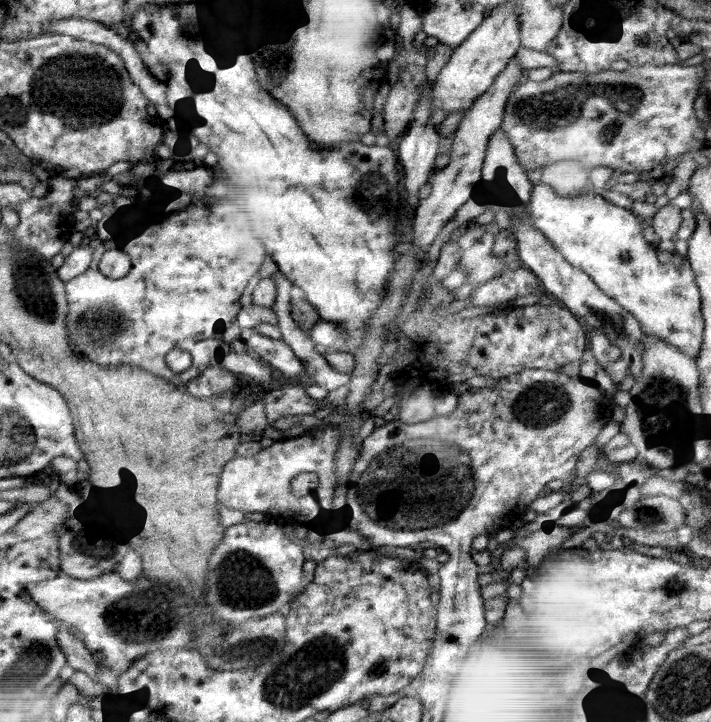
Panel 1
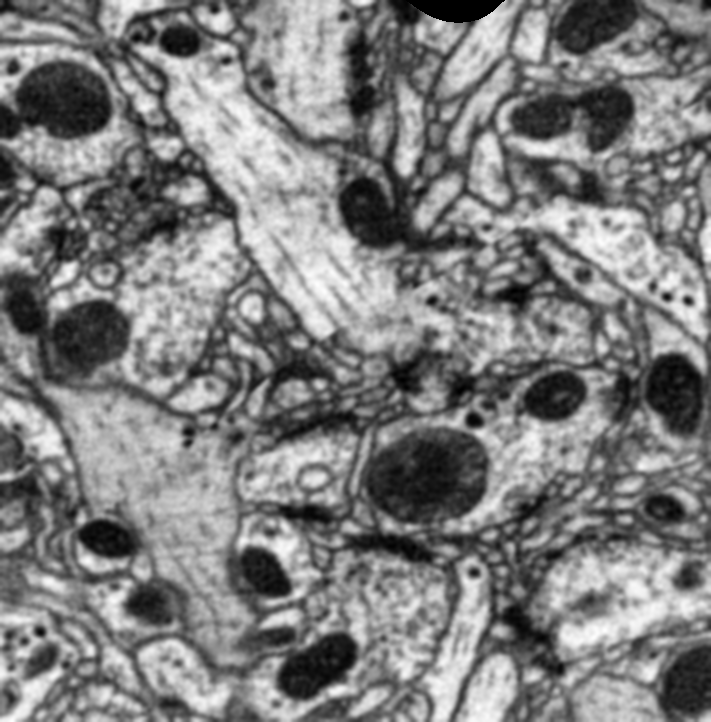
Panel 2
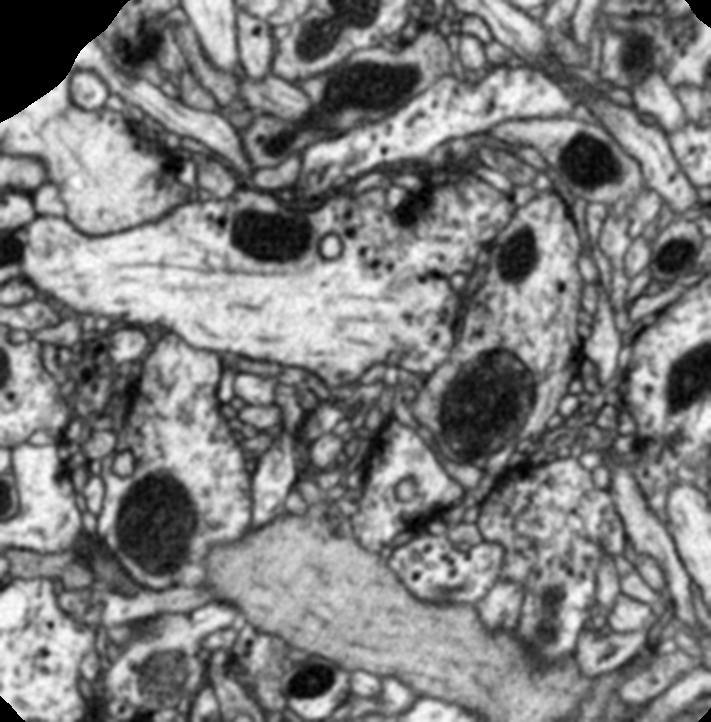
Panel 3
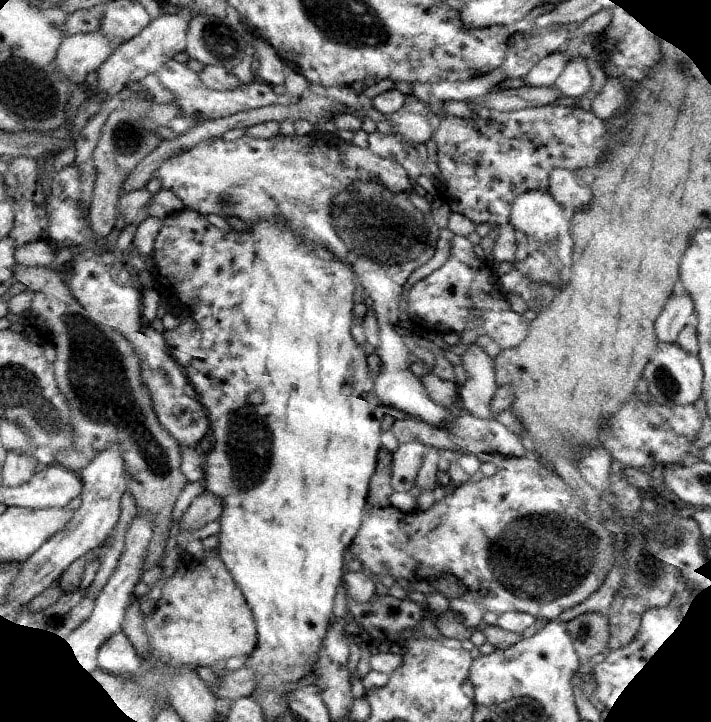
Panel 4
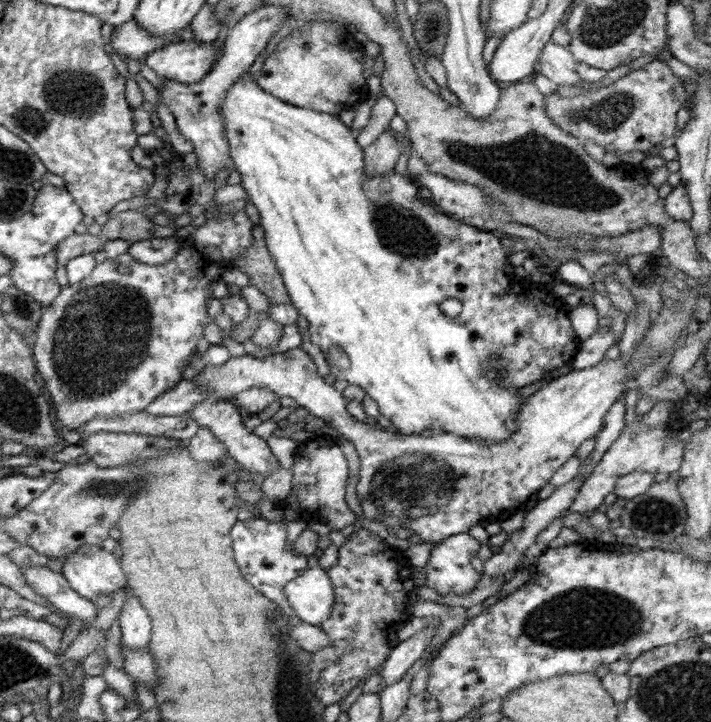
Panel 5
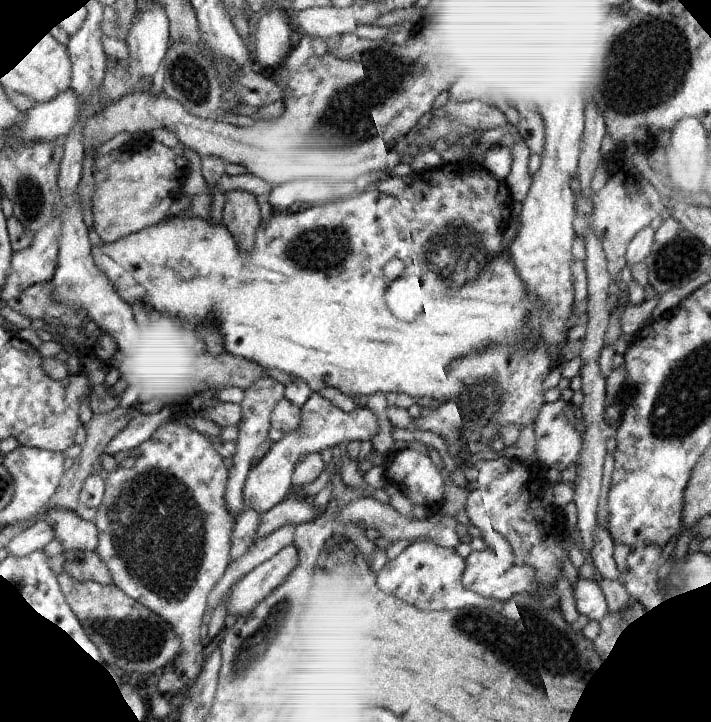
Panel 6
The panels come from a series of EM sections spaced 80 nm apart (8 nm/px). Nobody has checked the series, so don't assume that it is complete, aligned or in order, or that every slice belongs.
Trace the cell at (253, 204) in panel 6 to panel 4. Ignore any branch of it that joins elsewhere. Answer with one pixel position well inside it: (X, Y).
(207, 507)

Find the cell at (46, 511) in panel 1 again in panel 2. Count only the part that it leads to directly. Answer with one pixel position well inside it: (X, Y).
(11, 542)

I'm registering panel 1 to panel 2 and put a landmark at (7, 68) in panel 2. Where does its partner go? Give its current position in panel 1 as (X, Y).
(19, 59)

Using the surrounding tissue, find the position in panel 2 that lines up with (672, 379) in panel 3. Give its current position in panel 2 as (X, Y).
(574, 592)

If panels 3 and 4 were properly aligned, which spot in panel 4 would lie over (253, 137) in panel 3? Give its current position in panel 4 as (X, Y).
(151, 480)

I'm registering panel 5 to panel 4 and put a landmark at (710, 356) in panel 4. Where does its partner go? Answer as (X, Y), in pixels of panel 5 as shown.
(78, 604)

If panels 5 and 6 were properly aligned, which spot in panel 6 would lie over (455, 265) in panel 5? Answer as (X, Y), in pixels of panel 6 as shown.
(368, 236)

